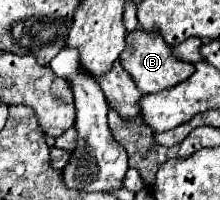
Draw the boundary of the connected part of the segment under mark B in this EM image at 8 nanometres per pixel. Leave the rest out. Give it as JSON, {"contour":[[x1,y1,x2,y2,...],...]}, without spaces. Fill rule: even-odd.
{"contour":[[141,27,127,35,127,47,119,55,119,61,123,63,123,69,135,79,135,85,143,95,171,89,177,83,185,81,195,71,195,65,185,63,173,55,173,49,163,41,163,37,157,31,145,31]]}

